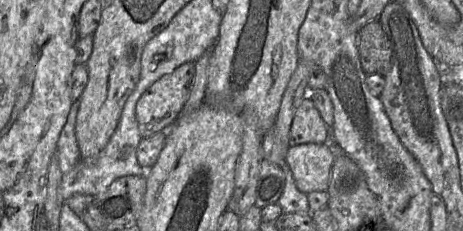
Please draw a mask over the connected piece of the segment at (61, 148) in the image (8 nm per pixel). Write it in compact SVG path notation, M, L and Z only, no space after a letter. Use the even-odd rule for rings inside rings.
M71 106L66 123L61 130L56 149L59 168L62 174L69 172L80 160L80 151L75 135L77 107Z

